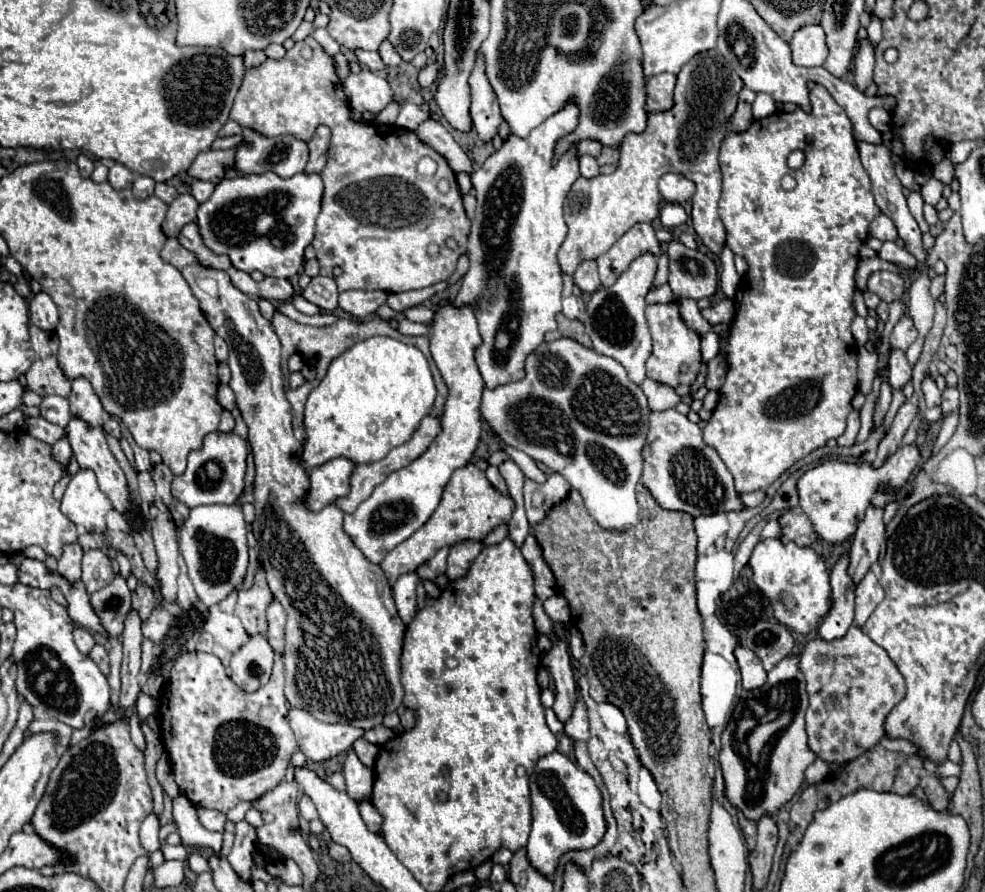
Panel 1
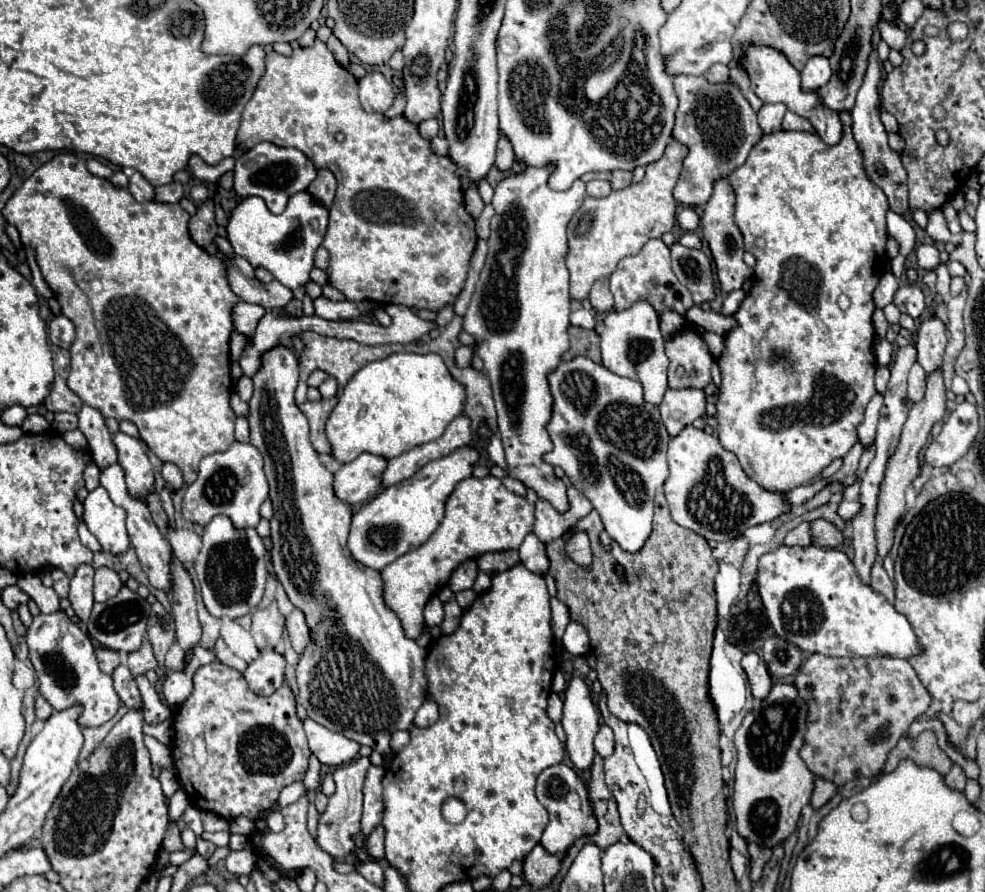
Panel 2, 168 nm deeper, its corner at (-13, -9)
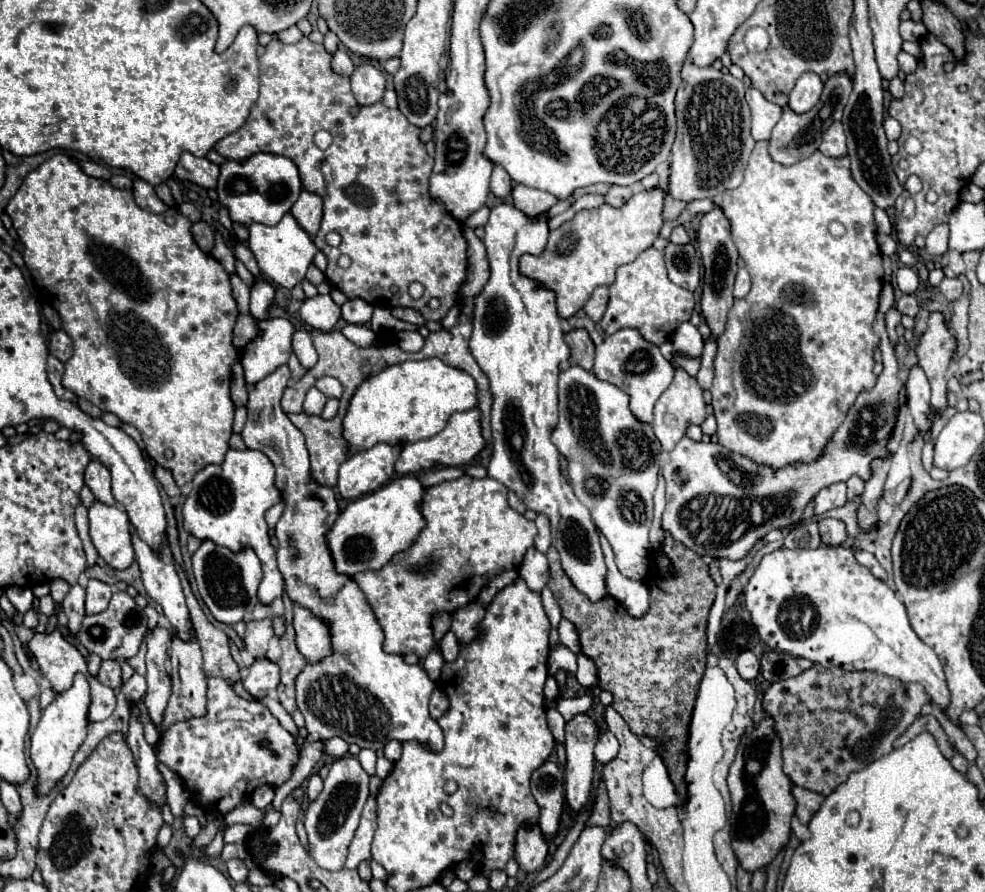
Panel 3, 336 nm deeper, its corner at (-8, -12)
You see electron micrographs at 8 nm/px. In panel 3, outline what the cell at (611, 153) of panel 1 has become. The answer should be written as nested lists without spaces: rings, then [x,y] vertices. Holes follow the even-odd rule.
[[[612,184],[608,194],[606,194],[606,202],[610,206],[622,206],[632,196],[632,192],[634,190],[630,186],[616,186],[616,184]]]

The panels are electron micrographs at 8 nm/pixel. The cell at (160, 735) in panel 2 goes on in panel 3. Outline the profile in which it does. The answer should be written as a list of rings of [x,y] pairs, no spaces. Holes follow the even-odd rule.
[[[172,638],[170,662],[172,662],[172,672],[170,672],[172,696],[168,700],[168,710],[164,710],[164,722],[160,724],[160,732],[168,730],[174,722],[206,714],[206,676],[202,670],[202,652],[198,640],[192,638],[192,642],[180,642],[180,638]]]

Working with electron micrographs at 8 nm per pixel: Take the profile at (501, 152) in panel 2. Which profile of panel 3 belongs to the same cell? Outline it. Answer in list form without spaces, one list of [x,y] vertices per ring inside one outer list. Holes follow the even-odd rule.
[[[494,166],[490,190],[492,190],[498,198],[506,198],[506,196],[510,194],[510,190],[512,190],[512,178],[508,178],[508,172],[506,172],[502,166]]]

